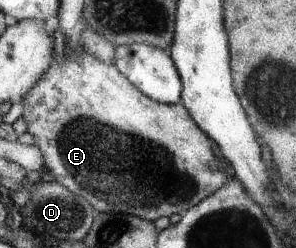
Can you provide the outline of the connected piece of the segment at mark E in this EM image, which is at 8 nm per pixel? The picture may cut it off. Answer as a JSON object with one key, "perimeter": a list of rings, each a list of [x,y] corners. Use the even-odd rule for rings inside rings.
{"perimeter":[[[66,51],[66,57],[63,61],[57,61],[53,58],[49,69],[41,75],[41,79],[35,83],[35,87],[23,97],[23,114],[21,117],[27,123],[27,133],[34,137],[34,145],[37,145],[43,153],[43,161],[45,167],[55,175],[56,181],[60,181],[73,195],[77,195],[86,199],[93,205],[97,212],[113,213],[129,213],[147,221],[155,221],[159,217],[170,217],[173,213],[182,214],[188,209],[194,207],[207,197],[223,189],[223,185],[227,185],[231,181],[231,175],[226,172],[228,163],[219,159],[211,148],[210,137],[203,133],[202,128],[191,117],[186,106],[181,104],[163,104],[162,102],[153,101],[150,97],[133,85],[114,65],[107,65],[103,61],[99,61],[98,57],[93,57],[91,52],[85,51]]]}

